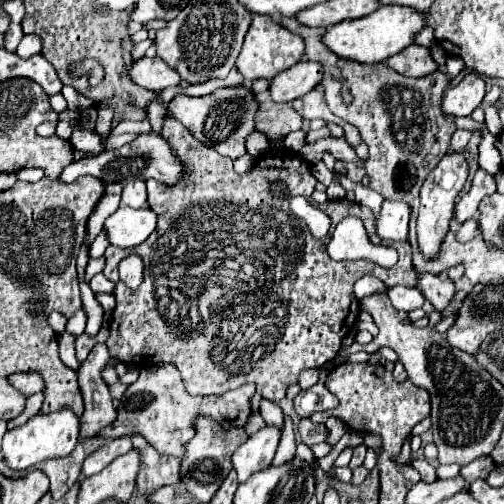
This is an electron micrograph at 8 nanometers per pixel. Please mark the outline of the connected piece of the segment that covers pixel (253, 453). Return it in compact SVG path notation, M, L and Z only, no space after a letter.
M266 425L254 435L250 435L232 455L234 469L238 473L238 481L246 481L250 473L266 467L272 463L276 447L280 443L282 431L276 425Z

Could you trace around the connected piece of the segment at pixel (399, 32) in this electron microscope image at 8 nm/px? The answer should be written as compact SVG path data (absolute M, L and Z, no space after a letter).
M382 5L366 17L332 25L324 33L322 41L326 41L326 45L340 57L362 61L362 63L380 63L380 61L386 61L388 57L392 57L394 53L406 49L410 43L414 43L416 35L426 27L426 17L428 17L428 13L420 13L412 7Z

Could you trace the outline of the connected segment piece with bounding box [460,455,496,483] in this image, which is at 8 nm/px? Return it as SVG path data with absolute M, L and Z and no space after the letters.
M486 455L486 457L478 457L478 459L474 459L472 463L468 463L466 467L462 467L462 469L460 469L460 475L462 475L468 483L472 483L472 481L476 481L476 479L486 479L494 467L496 467L496 465L494 465L492 459Z

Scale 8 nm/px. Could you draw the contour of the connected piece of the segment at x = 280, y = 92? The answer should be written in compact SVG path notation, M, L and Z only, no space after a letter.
M300 61L294 67L286 69L282 75L276 75L270 81L270 93L274 101L290 103L308 91L312 91L322 81L322 65L316 61Z

